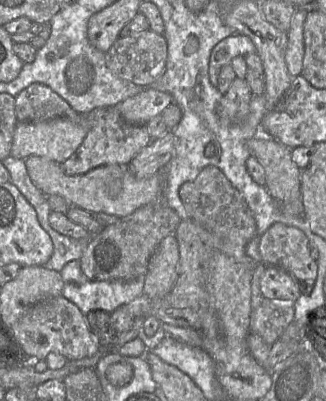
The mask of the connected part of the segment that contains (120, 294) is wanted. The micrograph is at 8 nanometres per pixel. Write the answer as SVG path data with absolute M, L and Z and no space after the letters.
M78 260L69 262L60 274L64 282L62 297L76 305L85 316L96 310L111 314L144 291L145 275L129 281L92 282L83 274Z

